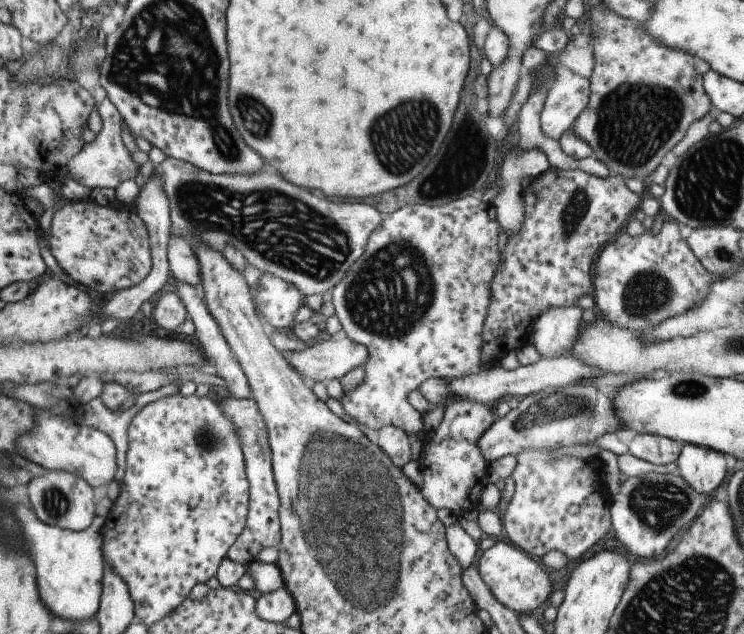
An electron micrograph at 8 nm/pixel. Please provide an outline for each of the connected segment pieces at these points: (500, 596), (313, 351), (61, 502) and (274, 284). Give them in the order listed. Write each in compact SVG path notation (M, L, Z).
M497 541L483 550L477 560L477 572L491 596L515 614L530 615L551 593L547 571L541 567L539 561L507 542Z
M347 337L314 341L302 351L289 350L283 355L299 376L304 375L313 382L321 383L340 379L357 366L363 367L369 356L367 348Z
M51 471L39 474L27 482L25 492L27 492L27 502L33 508L35 516L45 524L53 524L55 528L79 532L85 530L95 516L92 488L85 480L69 472Z
M262 273L252 301L259 318L266 321L266 326L288 332L296 320L303 297L293 284Z

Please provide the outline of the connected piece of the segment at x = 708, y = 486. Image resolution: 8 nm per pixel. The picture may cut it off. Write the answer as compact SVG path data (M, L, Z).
M682 444L676 465L679 476L688 486L705 496L717 488L727 474L725 454L693 444Z

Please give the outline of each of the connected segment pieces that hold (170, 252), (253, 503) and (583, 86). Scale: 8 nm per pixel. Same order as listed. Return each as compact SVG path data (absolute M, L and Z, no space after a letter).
M179 236L168 238L166 257L170 276L174 282L183 282L194 287L201 284L199 264L188 240Z
M212 390L212 393L216 395L215 400L219 404L219 410L233 424L233 428L237 432L241 452L243 452L244 471L249 491L249 506L247 506L247 516L245 516L243 530L237 536L237 540L233 542L233 546L227 551L226 557L233 560L233 562L239 562L241 566L245 567L257 561L257 554L262 548L273 546L274 549L277 549L279 544L279 497L273 480L271 451L264 420L261 418L253 399L243 398L243 400L239 400L233 394L225 393L222 390Z
M553 59L552 63L554 63L552 69L555 76L553 76L551 83L548 84L547 95L539 116L539 126L545 136L558 140L563 132L567 132L572 127L577 115L585 108L589 96L589 80L573 74L563 64L558 64L556 59Z

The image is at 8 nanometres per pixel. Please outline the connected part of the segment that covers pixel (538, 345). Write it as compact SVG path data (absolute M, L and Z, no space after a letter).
M547 308L534 321L529 343L541 357L563 356L573 348L573 340L577 340L582 326L580 308Z

